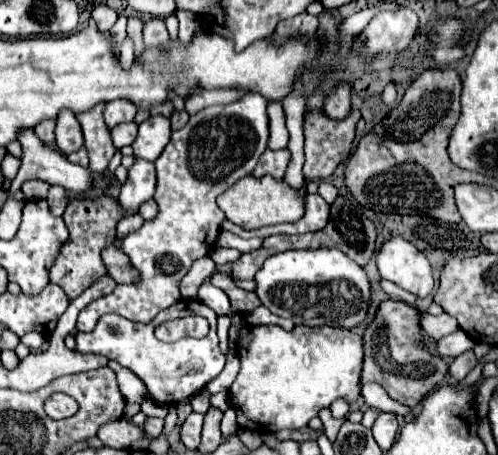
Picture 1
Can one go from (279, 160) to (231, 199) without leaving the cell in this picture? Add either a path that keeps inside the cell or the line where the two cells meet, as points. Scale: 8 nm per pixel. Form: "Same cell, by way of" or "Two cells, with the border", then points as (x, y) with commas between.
Two cells, with the border (252, 175), (256, 178), (267, 176), (274, 178), (274, 180), (282, 180)

